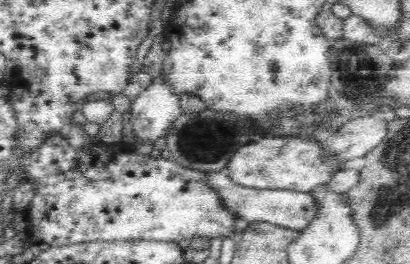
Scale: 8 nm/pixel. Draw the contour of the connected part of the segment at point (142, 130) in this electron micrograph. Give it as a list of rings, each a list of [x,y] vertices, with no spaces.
[[[154,78],[152,84],[130,106],[131,131],[135,142],[153,144],[166,137],[182,115],[180,97]]]

